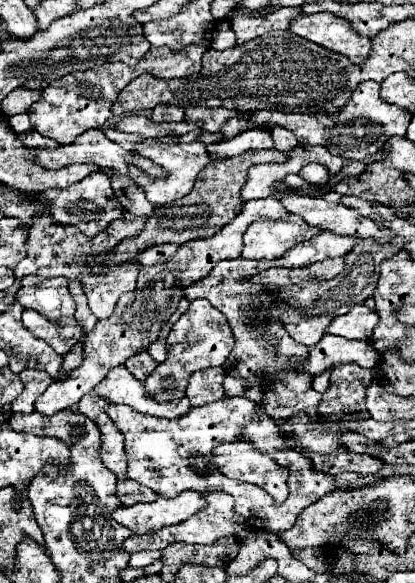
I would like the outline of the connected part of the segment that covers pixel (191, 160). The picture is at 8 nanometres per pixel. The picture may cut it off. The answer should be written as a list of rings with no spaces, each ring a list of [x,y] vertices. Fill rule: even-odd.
[[[162,141],[152,143],[152,145],[148,145],[148,143],[134,143],[134,153],[138,153],[138,155],[142,155],[142,157],[148,157],[150,161],[154,161],[156,165],[160,165],[160,167],[166,171],[166,177],[154,179],[154,177],[150,177],[148,173],[136,169],[136,165],[130,165],[128,175],[132,177],[132,181],[134,181],[138,187],[142,187],[142,191],[146,193],[146,199],[148,199],[150,203],[154,203],[154,205],[174,203],[176,199],[184,197],[184,195],[192,189],[198,173],[200,173],[200,171],[208,165],[208,161],[210,161],[208,151],[206,151],[206,145],[204,145],[202,141],[196,141],[196,143],[176,143],[176,145],[168,145],[168,143],[162,143]]]

